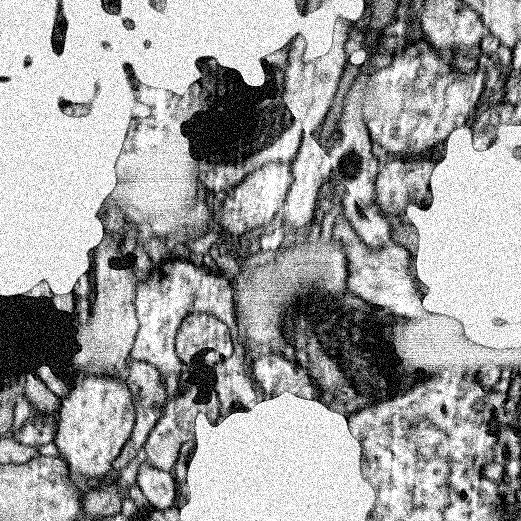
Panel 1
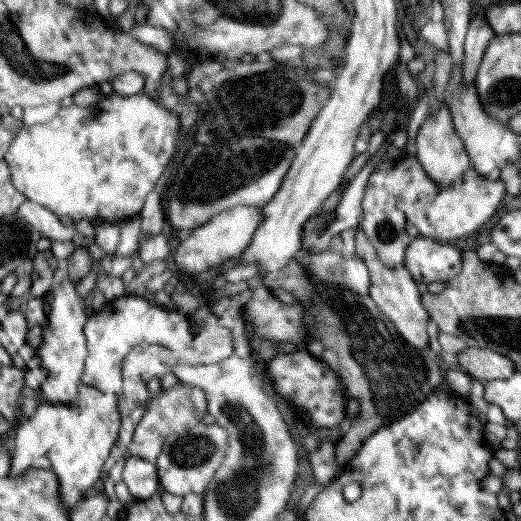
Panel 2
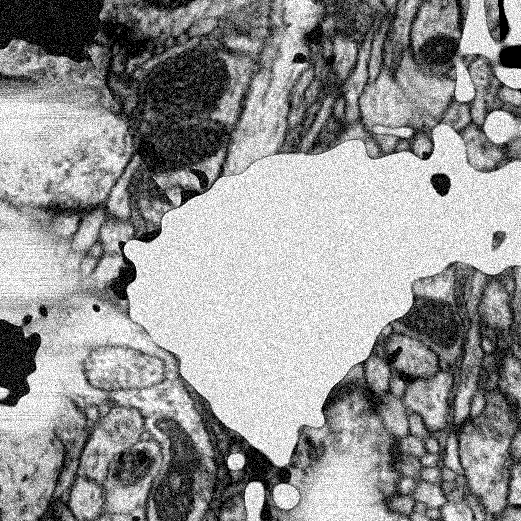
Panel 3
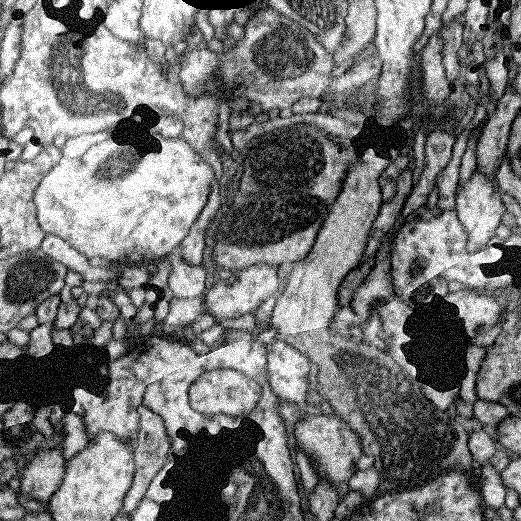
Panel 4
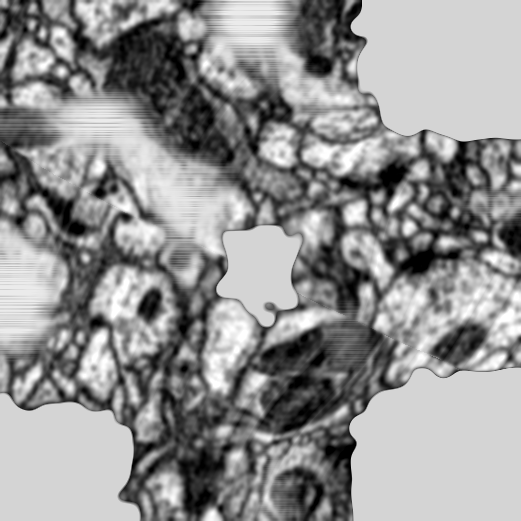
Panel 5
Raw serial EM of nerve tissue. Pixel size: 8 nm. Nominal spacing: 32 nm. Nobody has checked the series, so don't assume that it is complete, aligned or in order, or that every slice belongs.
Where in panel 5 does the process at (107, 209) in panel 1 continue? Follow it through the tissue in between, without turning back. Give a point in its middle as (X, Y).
(436, 206)

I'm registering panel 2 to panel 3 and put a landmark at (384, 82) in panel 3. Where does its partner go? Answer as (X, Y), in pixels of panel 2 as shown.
(443, 130)

